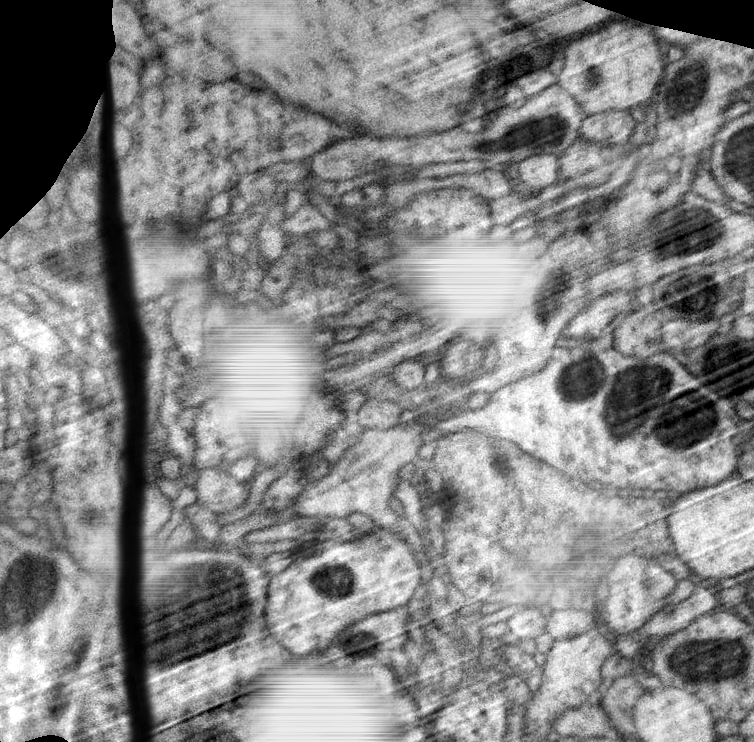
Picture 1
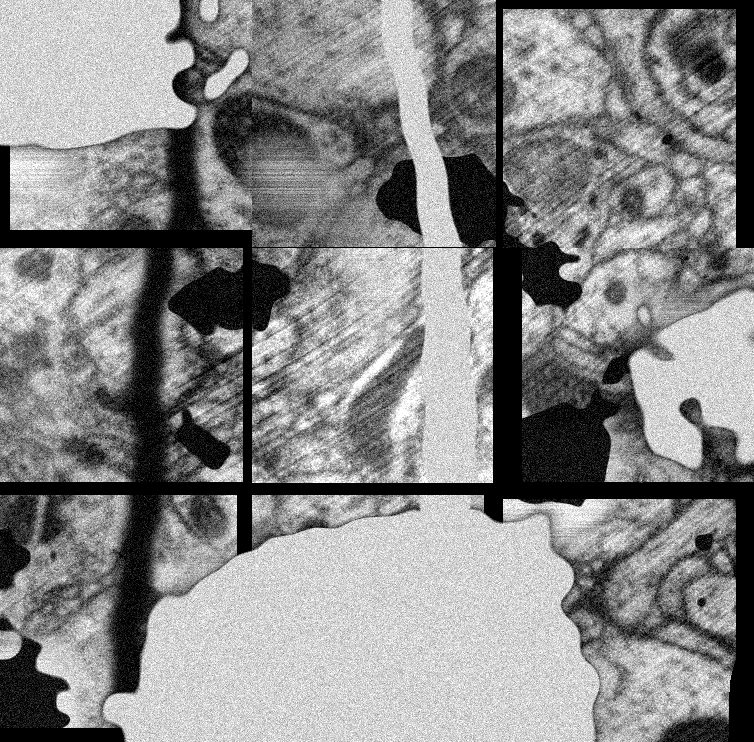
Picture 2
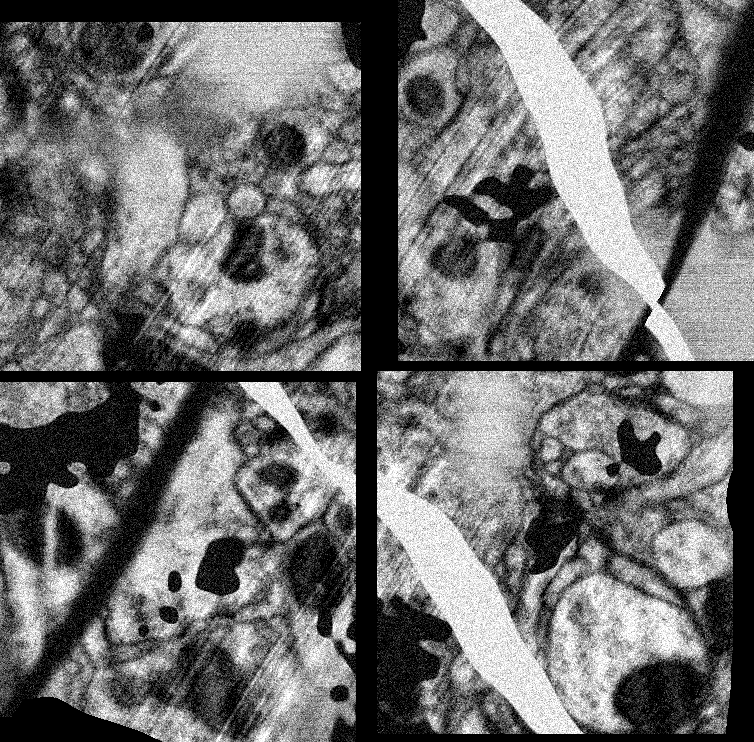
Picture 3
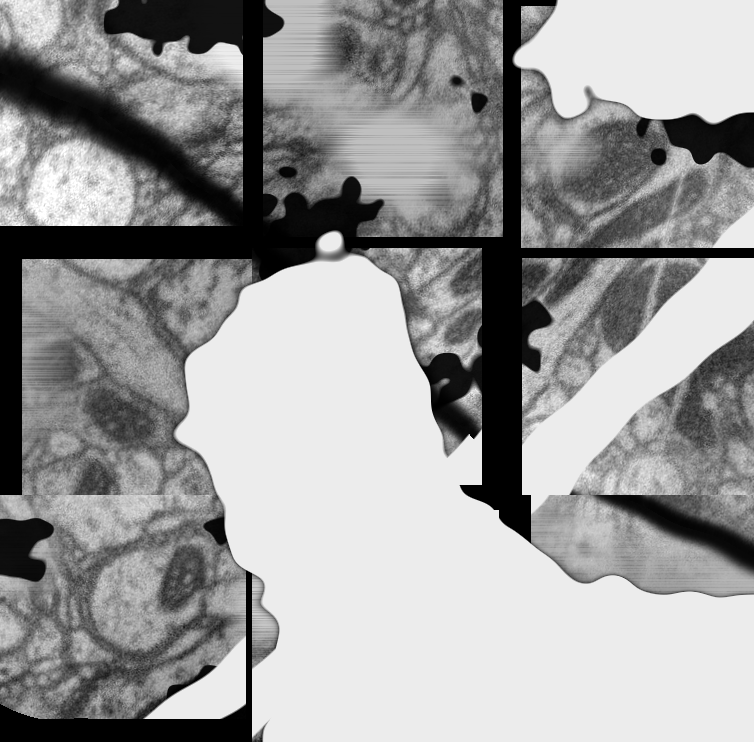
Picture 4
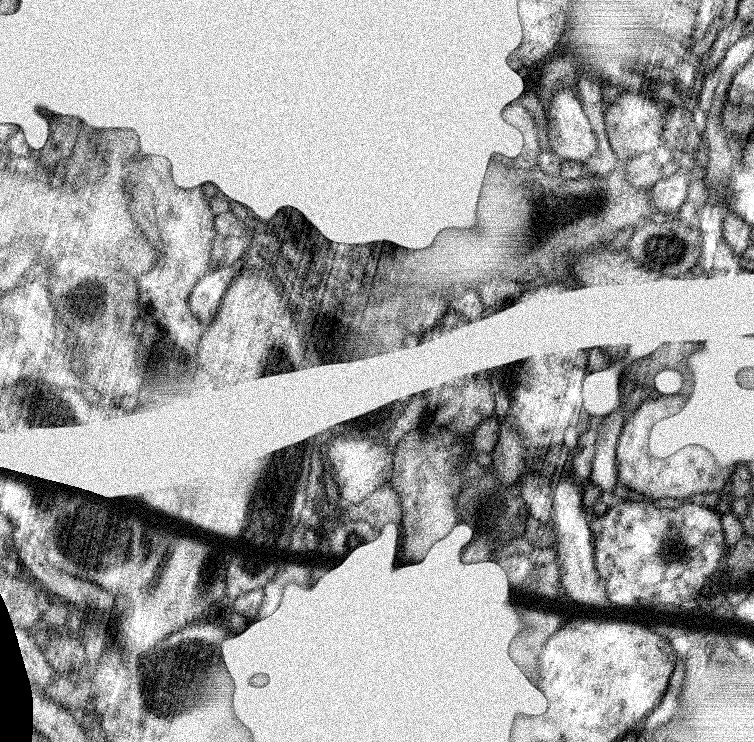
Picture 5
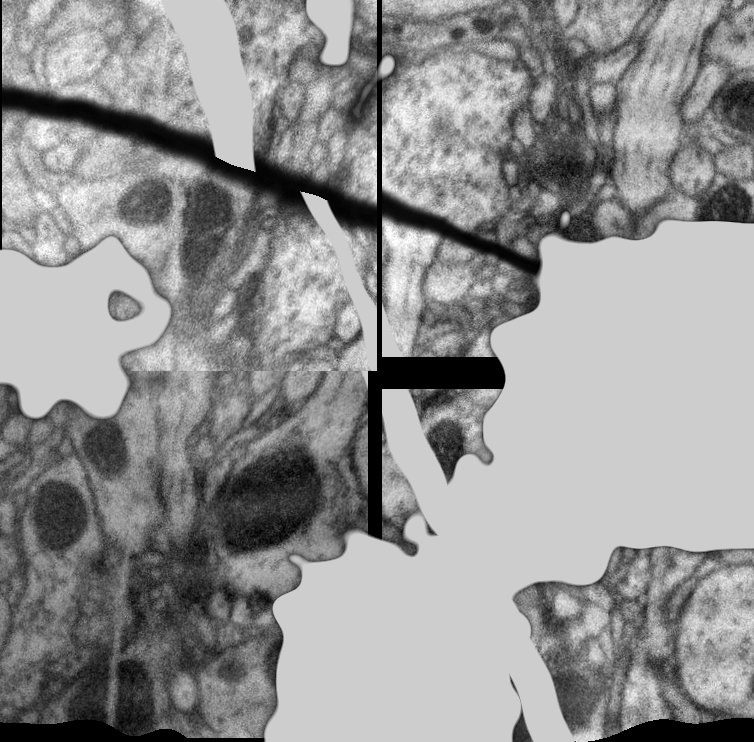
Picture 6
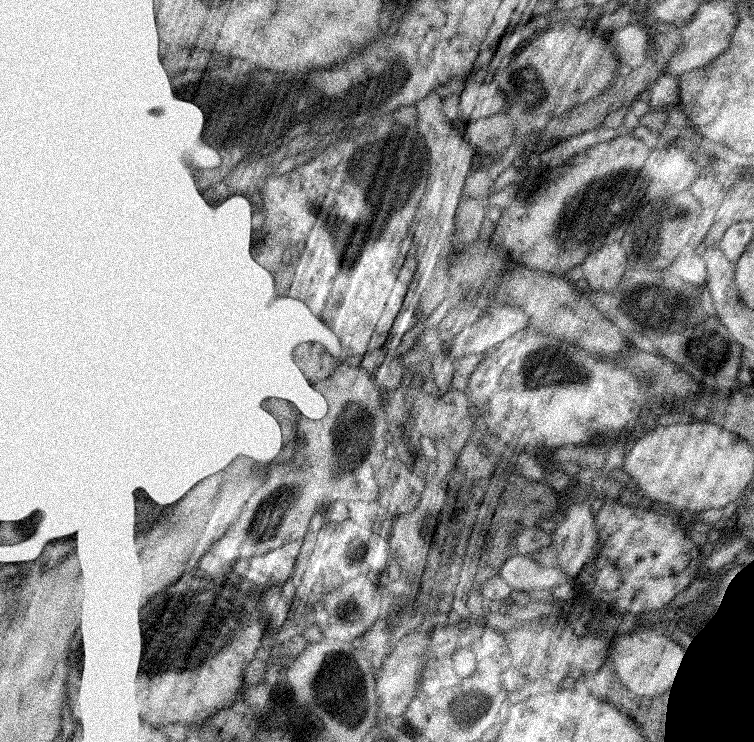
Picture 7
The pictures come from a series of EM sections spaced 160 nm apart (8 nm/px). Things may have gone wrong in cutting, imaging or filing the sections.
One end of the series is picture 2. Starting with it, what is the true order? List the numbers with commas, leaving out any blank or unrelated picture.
2, 3, 6, 1, 7, 4, 5

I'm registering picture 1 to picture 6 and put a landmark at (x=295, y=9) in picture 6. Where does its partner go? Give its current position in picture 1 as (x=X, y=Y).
(x=263, y=109)

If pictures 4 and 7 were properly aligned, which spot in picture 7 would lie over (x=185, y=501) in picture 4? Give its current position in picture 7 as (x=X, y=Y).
(x=527, y=193)

